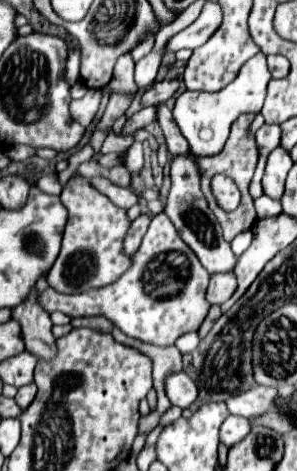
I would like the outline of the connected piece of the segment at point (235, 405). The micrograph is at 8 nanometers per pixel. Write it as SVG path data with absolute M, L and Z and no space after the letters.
M253 387L241 395L229 397L225 403L231 415L241 415L241 417L251 419L255 415L261 415L269 407L273 407L275 401L277 401L277 389Z

